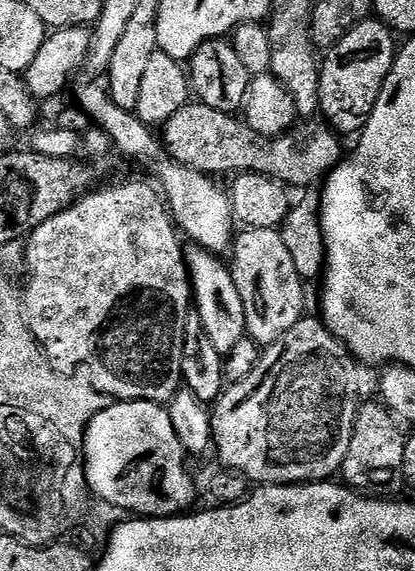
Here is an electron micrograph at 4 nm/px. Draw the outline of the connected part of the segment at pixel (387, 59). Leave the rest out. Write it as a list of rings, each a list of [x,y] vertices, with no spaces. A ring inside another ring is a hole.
[[[370,17],[358,23],[338,43],[328,48],[320,64],[319,81],[320,114],[334,132],[342,136],[353,135],[365,130],[365,122],[371,117],[379,101],[379,93],[391,73],[397,59],[399,39],[392,27],[380,18]],[[342,131],[342,132],[341,132]],[[345,134],[345,135],[344,135]]]

